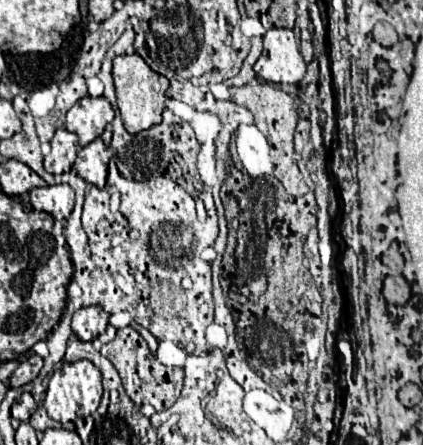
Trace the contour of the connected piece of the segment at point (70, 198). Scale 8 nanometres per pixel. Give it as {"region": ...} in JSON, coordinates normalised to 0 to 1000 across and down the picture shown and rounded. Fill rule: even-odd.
{"region":[[[113,416],[104,425],[71,429],[71,456],[90,474],[118,479],[128,492],[151,497],[170,479],[175,465],[175,429],[165,416]]]}

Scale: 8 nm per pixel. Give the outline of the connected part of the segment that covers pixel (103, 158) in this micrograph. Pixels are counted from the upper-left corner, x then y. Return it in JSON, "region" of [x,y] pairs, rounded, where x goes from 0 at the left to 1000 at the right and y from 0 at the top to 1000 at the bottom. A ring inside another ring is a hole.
{"region":[[[222,312],[213,326],[194,330],[184,339],[184,353],[180,353],[180,384],[184,393],[227,416],[227,420],[241,420],[251,411],[251,384],[255,384],[255,362],[260,362],[260,335],[246,326],[241,312]]]}

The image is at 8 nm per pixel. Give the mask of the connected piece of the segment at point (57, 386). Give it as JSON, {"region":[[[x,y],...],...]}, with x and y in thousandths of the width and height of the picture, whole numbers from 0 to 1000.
{"region":[[[189,807],[175,816],[151,816],[142,829],[128,834],[113,861],[104,915],[128,946],[161,951],[161,946],[180,946],[203,928],[222,928],[236,910],[236,897],[241,897],[241,838],[208,807]]]}

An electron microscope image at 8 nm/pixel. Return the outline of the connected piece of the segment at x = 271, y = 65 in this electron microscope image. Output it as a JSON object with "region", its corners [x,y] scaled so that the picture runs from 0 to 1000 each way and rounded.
{"region":[[[638,65],[624,79],[624,115],[600,160],[634,187],[704,187],[723,169],[723,142],[686,65]]]}

